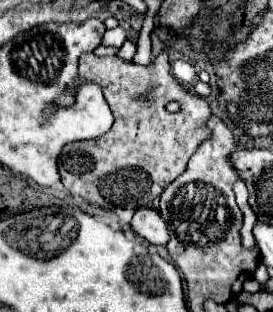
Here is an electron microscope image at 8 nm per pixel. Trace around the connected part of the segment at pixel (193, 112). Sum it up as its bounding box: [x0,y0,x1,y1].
[57,53,211,207]

